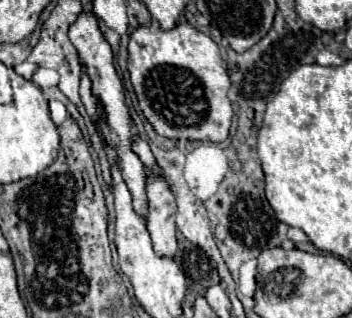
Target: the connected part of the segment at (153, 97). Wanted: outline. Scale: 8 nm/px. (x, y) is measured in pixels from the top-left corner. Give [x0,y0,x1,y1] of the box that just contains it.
[128,22,232,142]

